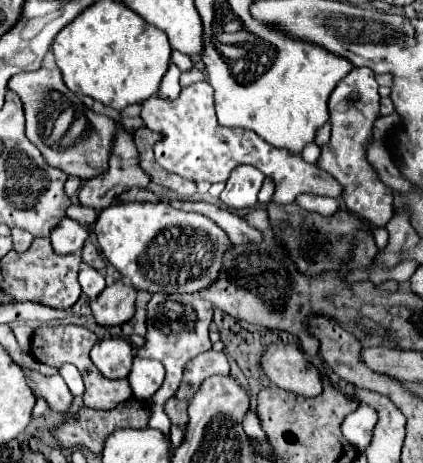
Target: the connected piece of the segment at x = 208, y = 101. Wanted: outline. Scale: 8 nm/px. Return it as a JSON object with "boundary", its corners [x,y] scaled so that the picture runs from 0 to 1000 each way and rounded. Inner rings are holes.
{"boundary":[[[473,175],[449,188],[435,188],[411,218],[392,218],[378,210],[355,210],[336,222],[336,257],[350,279],[378,292],[364,313],[369,352],[402,374],[430,378],[449,391],[534,391],[544,369],[572,352],[610,361],[629,382],[638,382],[652,400],[657,421],[648,421],[648,438],[681,443],[709,417],[742,417],[771,425],[799,425],[799,391],[775,374],[761,374],[747,356],[723,352],[704,330],[686,330],[681,322],[657,322],[624,300],[615,300],[591,279],[544,279],[525,274],[511,261],[506,244],[506,192],[496,179]]]}

